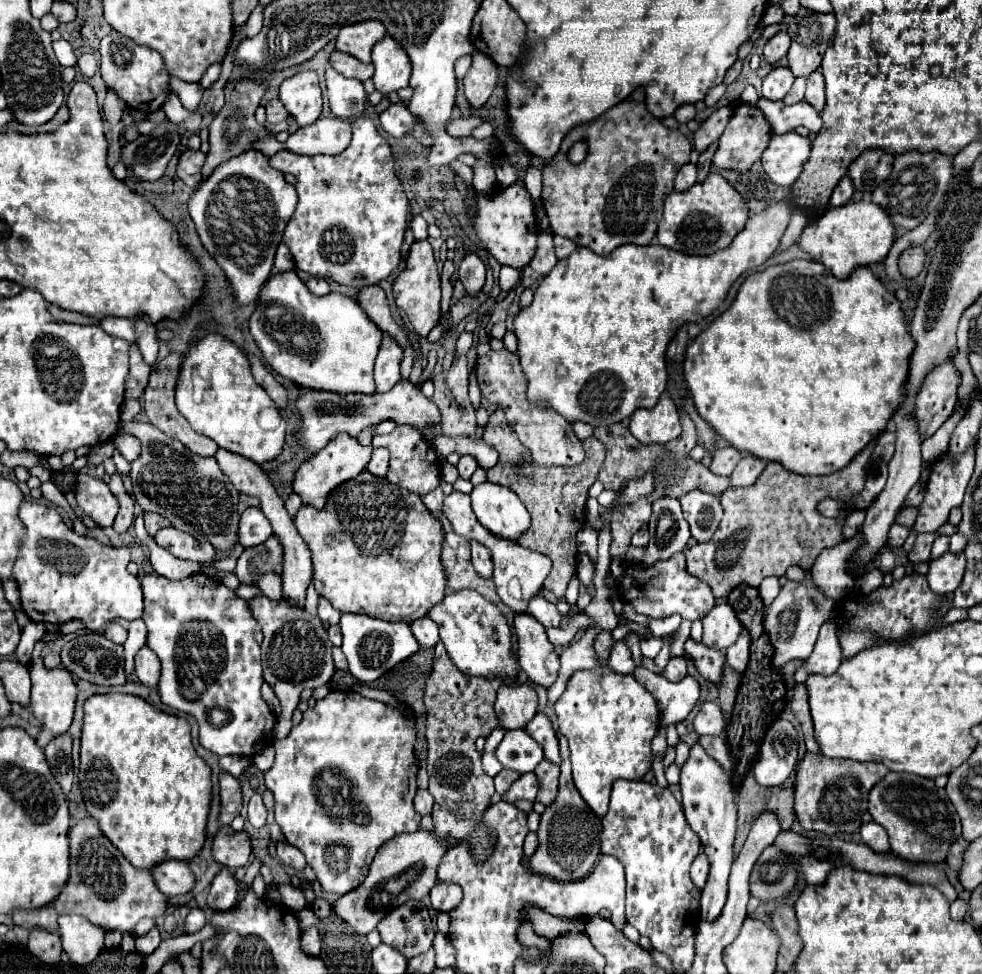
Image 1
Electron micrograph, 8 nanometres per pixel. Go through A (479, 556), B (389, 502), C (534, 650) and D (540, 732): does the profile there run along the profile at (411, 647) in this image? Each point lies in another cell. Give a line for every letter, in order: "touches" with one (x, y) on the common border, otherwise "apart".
A: apart
B: touches (375, 617)
C: apart
D: apart

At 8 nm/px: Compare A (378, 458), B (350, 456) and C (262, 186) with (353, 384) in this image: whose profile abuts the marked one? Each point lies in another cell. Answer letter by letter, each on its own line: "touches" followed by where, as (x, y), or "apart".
A: apart
B: apart
C: touches (260, 288)

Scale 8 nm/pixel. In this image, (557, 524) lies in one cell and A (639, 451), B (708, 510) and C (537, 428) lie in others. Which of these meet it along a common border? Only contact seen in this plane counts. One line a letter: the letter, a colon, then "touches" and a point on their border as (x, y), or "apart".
A: touches (605, 454)
B: apart
C: touches (529, 451)

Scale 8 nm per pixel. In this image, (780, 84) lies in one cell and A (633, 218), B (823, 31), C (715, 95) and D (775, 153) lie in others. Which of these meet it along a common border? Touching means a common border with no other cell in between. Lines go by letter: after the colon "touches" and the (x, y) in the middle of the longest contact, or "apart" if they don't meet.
A: apart
B: touches (791, 71)
C: apart
D: apart

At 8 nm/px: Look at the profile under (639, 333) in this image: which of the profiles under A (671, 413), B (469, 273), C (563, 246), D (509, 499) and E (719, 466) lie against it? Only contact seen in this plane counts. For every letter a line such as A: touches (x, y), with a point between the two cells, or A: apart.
A: touches (648, 408)
B: apart
C: touches (569, 255)
D: apart
E: apart

